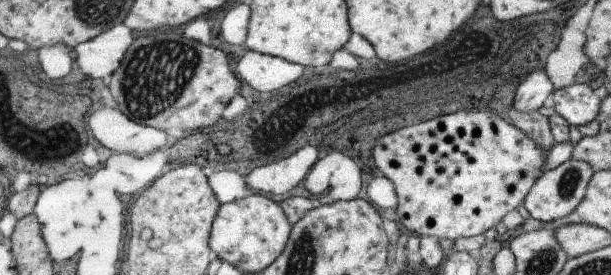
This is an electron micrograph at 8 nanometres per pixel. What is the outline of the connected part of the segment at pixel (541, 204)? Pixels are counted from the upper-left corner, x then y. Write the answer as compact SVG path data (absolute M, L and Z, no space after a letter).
M571 158L564 161L558 167L545 171L538 177L538 181L532 185L532 189L524 197L524 208L532 219L542 222L554 221L569 215L584 198L586 185L588 185L592 173L590 165L586 165L584 161Z

